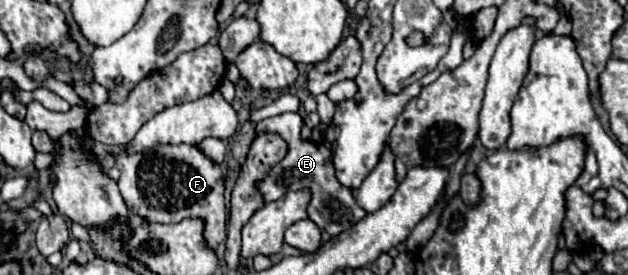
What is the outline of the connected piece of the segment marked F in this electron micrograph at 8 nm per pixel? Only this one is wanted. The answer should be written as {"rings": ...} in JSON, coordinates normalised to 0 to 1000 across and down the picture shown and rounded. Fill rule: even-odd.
{"rings":[[[247,531],[225,560],[189,553],[183,604],[189,611],[189,698],[212,778],[221,778],[234,807],[282,815],[291,793],[320,793],[326,807],[326,887],[342,909],[358,880],[358,727],[355,727],[355,633],[352,611],[326,575],[314,531]]]}

